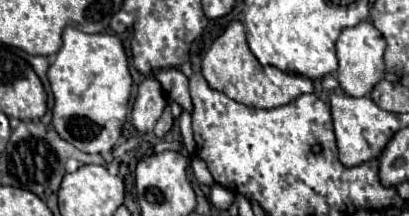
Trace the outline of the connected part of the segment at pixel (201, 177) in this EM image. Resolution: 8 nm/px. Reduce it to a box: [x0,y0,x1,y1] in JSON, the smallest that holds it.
[191,158,215,186]

